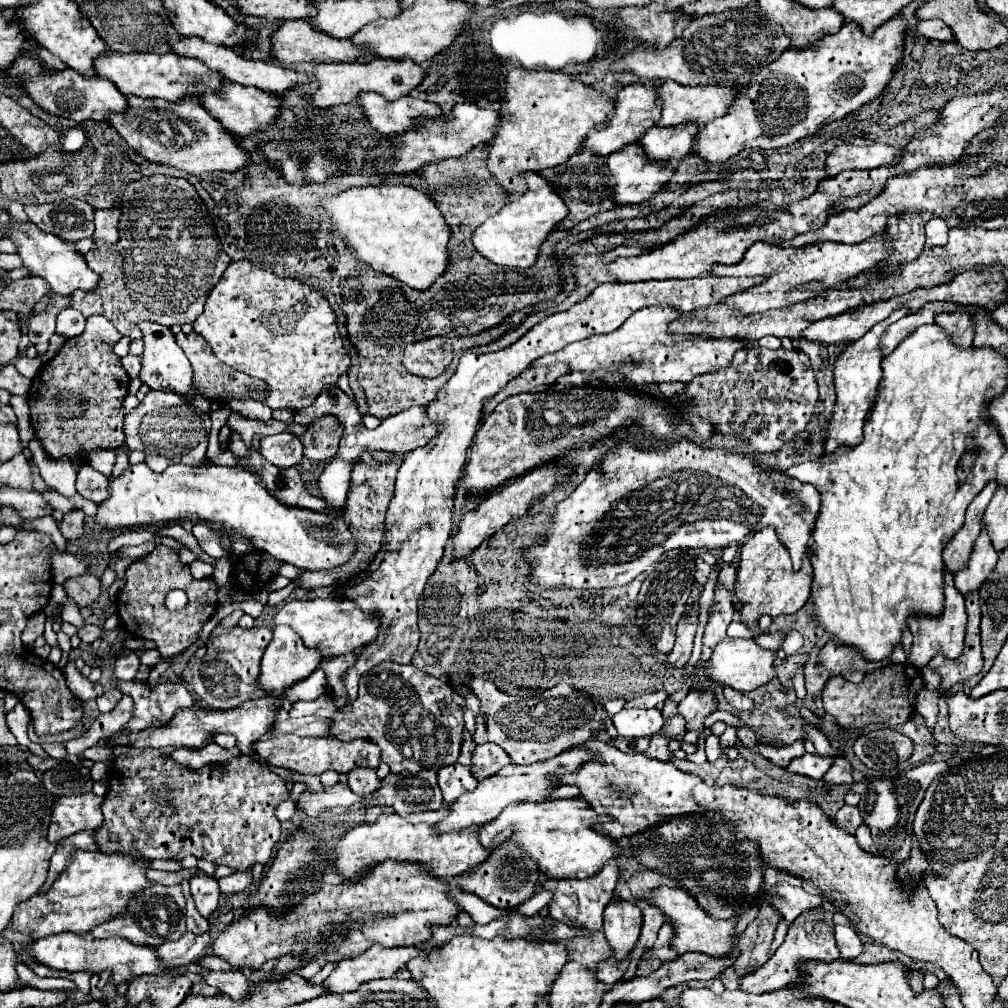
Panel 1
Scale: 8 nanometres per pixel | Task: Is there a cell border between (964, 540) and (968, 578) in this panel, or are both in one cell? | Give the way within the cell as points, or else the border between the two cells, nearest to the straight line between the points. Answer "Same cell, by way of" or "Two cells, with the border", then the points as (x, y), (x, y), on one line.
Two cells, with the border (954, 577), (968, 565), (972, 557), (974, 542), (976, 542), (983, 529)

